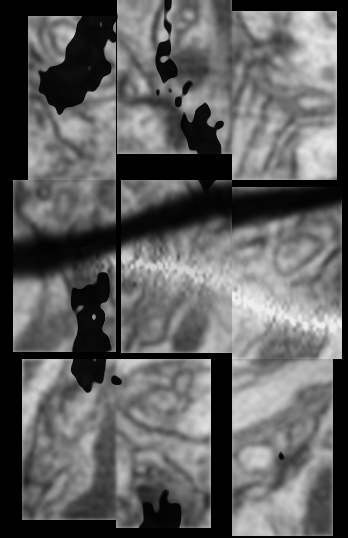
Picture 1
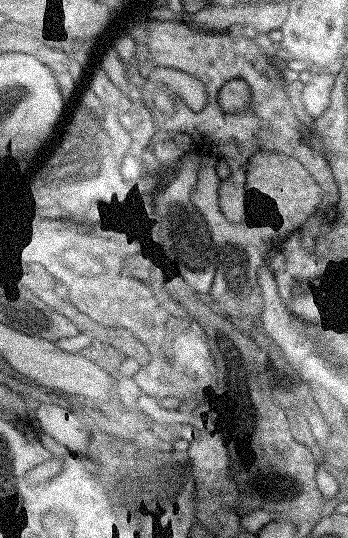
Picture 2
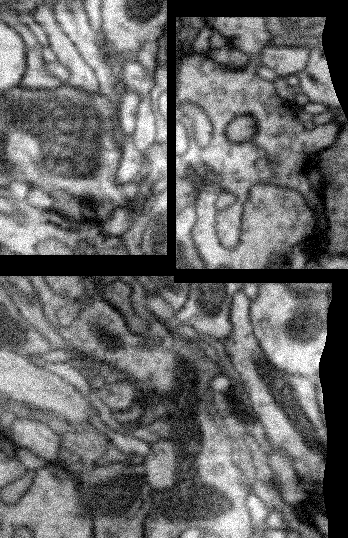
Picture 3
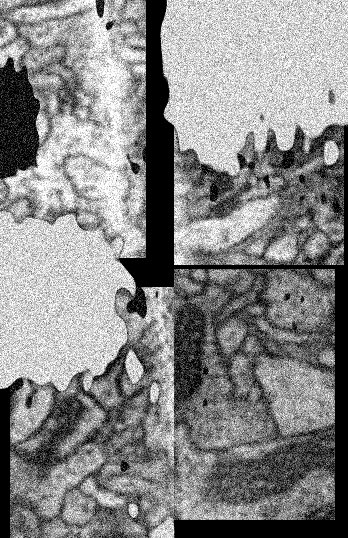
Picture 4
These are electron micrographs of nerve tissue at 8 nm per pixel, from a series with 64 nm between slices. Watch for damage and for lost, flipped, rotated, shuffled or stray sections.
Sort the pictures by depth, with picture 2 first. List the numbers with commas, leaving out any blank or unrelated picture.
2, 3, 1, 4

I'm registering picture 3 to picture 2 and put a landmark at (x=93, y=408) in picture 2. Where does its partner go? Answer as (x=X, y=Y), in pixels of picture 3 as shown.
(x=61, y=419)

